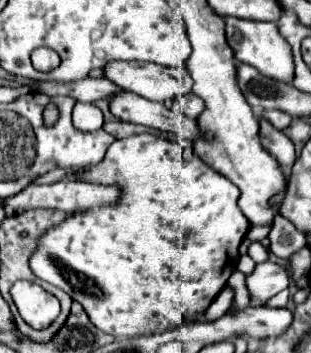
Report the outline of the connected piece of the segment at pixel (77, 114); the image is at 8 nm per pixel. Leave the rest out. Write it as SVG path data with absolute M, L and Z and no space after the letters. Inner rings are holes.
M79 102L73 108L73 124L75 124L75 128L85 130L85 132L99 130L103 126L103 112L93 104Z

